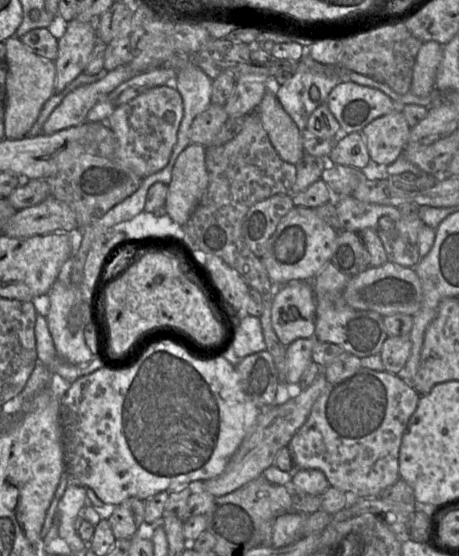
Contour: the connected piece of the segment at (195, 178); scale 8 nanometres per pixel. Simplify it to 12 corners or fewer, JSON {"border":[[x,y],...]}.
{"border":[[206,147],[177,157],[165,201],[181,228],[209,184]]}

